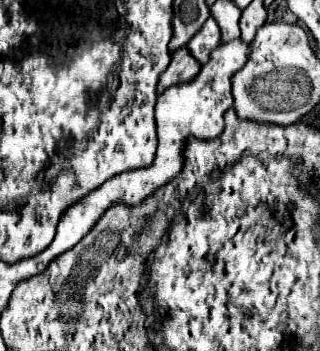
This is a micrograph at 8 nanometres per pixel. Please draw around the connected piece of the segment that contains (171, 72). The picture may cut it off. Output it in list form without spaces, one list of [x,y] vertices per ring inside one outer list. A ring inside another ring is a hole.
[[[181,47],[179,51],[173,53],[169,67],[163,71],[163,75],[159,77],[159,85],[157,85],[157,93],[161,95],[165,89],[169,89],[171,85],[179,85],[179,83],[189,83],[191,79],[195,79],[195,75],[199,73],[201,65],[195,63],[195,59],[191,59],[191,55],[187,55],[187,49]]]

